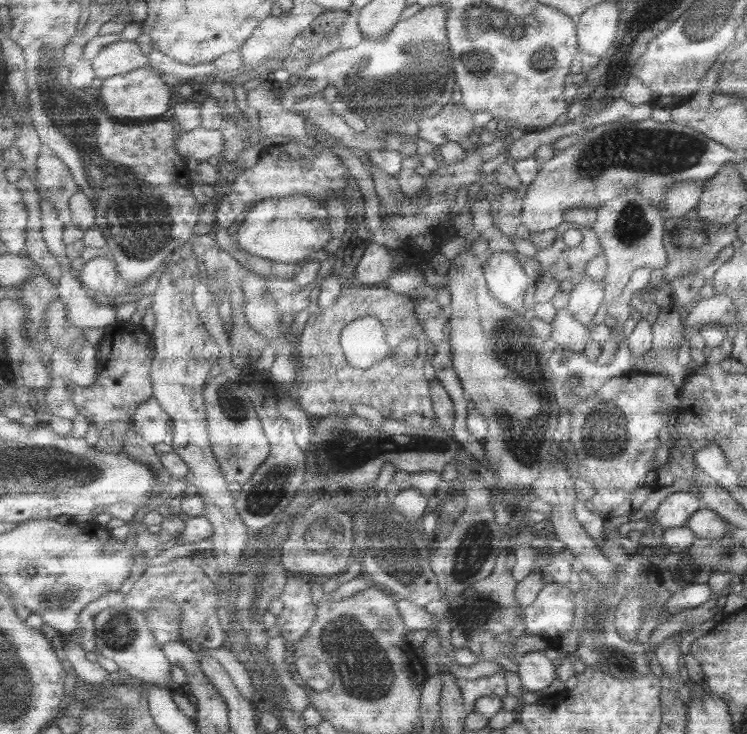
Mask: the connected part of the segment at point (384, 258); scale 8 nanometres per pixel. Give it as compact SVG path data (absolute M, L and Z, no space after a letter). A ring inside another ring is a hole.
M373 242L365 250L365 256L359 262L351 284L353 286L375 286L379 282L389 280L397 272L399 270L393 270L393 258L391 258L389 250L383 244Z

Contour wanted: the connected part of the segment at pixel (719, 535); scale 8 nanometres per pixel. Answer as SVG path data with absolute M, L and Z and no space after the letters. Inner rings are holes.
M703 506L693 516L689 516L685 528L697 540L709 540L709 542L719 542L727 534L727 524L721 520L721 516L717 516L713 510L705 510Z

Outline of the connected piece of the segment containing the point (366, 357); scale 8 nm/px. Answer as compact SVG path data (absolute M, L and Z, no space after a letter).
M377 316L355 320L343 330L343 352L357 370L379 366L391 356L389 334Z

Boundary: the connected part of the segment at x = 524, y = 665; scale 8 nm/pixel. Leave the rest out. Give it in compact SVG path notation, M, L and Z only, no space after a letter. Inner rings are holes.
M529 652L521 656L517 664L521 686L527 692L539 694L557 678L557 664L553 664L553 652Z

